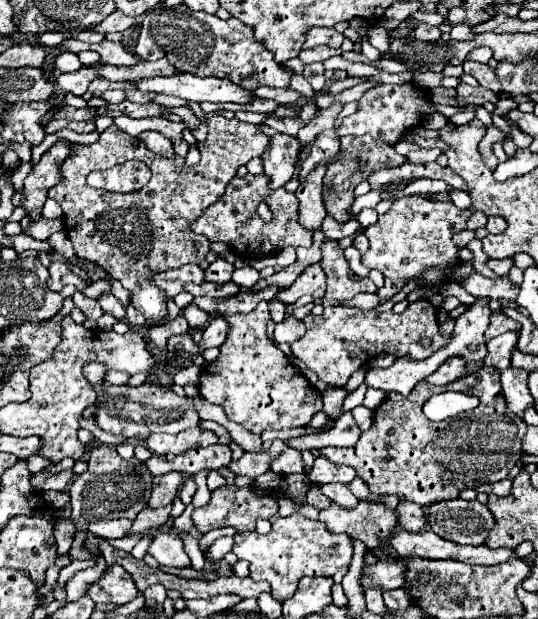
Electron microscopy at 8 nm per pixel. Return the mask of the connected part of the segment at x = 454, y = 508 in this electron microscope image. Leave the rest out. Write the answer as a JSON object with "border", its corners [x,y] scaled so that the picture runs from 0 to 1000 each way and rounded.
{"border":[[[831,806],[794,822],[794,845],[816,868],[853,880],[898,880],[920,838],[890,809]]]}

